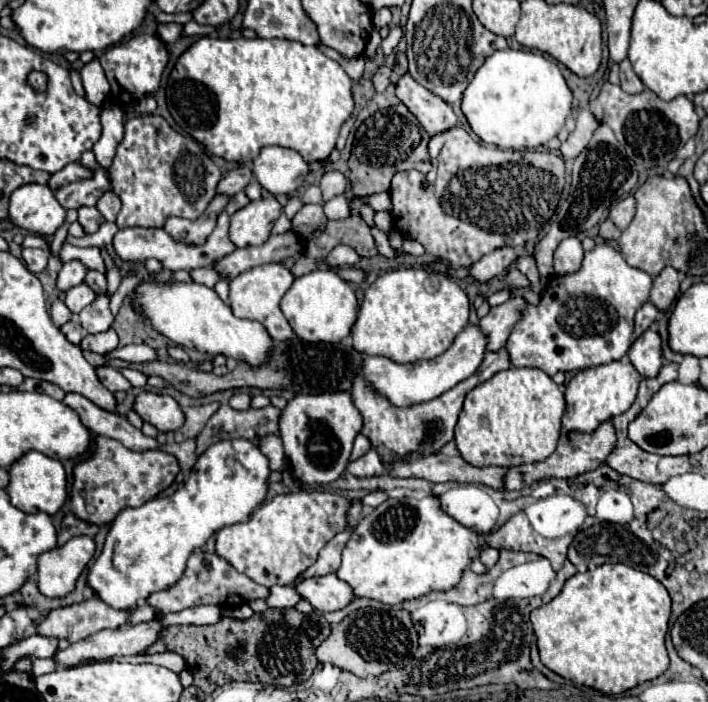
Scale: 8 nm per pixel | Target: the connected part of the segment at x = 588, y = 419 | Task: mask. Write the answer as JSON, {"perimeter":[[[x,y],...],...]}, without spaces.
{"perimeter":[[[615,360],[609,364],[579,370],[571,382],[565,386],[567,410],[563,414],[563,428],[569,432],[593,432],[605,420],[629,410],[637,396],[637,386],[641,374],[633,368],[629,360]]]}

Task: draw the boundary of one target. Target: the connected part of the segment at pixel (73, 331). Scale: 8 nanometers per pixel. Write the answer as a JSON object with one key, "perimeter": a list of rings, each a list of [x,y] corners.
{"perimeter":[[[69,320],[69,322],[63,324],[59,330],[61,330],[61,334],[65,334],[65,338],[67,338],[71,344],[75,344],[75,346],[79,346],[79,342],[81,342],[83,336],[85,336],[85,330],[81,328],[81,324],[79,324],[77,320]]]}

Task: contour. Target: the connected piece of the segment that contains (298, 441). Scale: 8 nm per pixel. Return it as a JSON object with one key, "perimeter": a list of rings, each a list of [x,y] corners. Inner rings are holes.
{"perimeter":[[[351,392],[333,394],[297,394],[279,416],[279,434],[285,446],[285,460],[293,476],[301,484],[335,482],[349,464],[355,436],[361,432],[363,420],[353,406]]]}

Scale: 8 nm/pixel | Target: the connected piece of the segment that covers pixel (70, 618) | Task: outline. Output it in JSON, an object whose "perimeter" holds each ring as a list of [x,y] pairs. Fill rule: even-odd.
{"perimeter":[[[93,598],[51,610],[47,618],[41,624],[37,624],[37,634],[75,644],[99,630],[119,628],[121,624],[125,624],[125,618],[125,610],[115,610],[99,598]]]}

